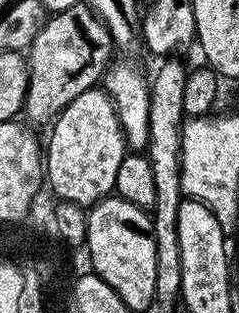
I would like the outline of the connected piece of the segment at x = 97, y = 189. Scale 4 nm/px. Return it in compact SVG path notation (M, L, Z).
M94 87L87 91L83 91L83 95L79 95L75 99L71 99L71 103L67 103L67 107L57 114L48 132L49 131L49 145L47 141L47 148L43 153L43 173L47 178L48 188L52 190L53 196L56 200L58 202L70 201L72 205L80 205L82 207L92 207L96 205L97 202L102 201L103 198L110 196L110 194L115 190L115 175L119 175L119 163L123 163L123 159L127 152L127 144L125 131L123 126L121 126L120 116L117 113L117 106L113 104L112 98L109 97L105 89L101 87Z

